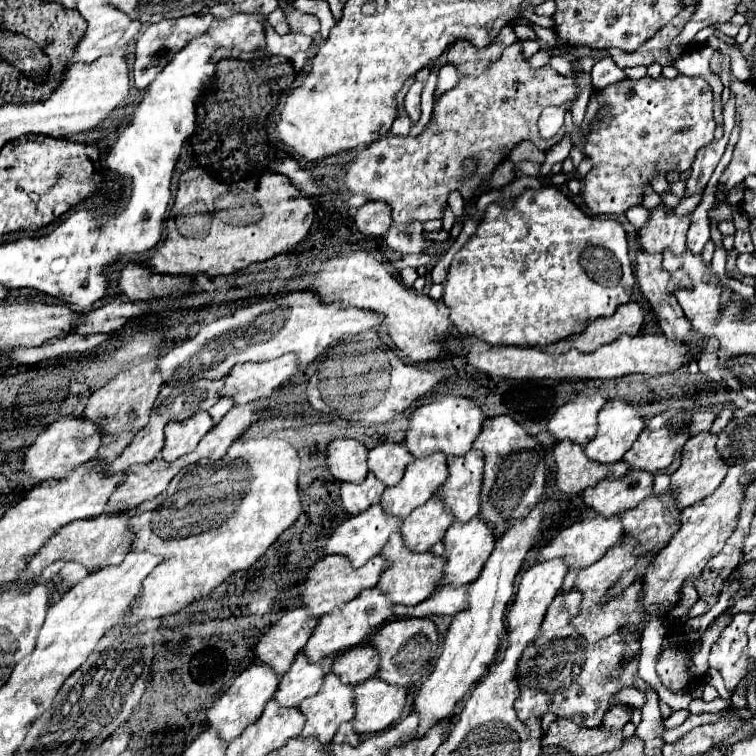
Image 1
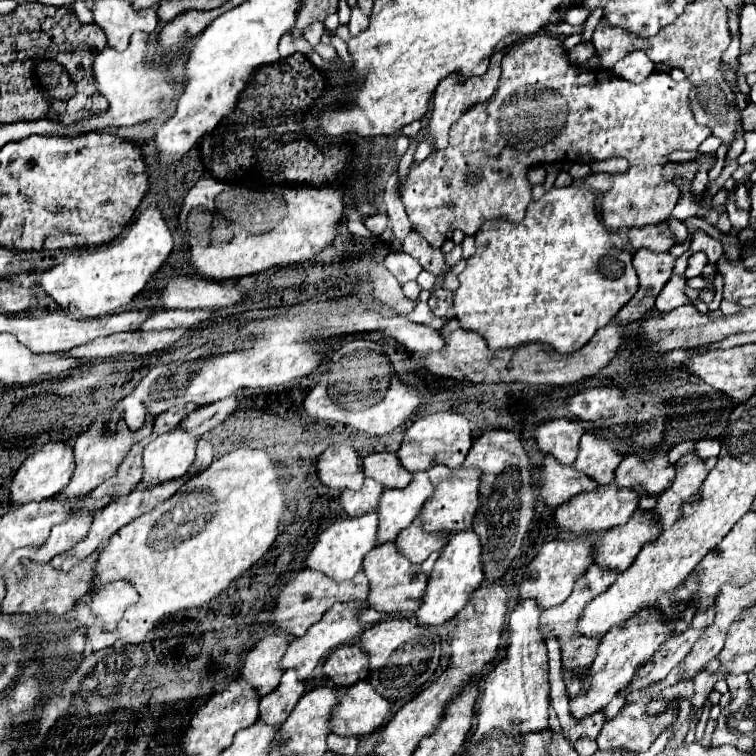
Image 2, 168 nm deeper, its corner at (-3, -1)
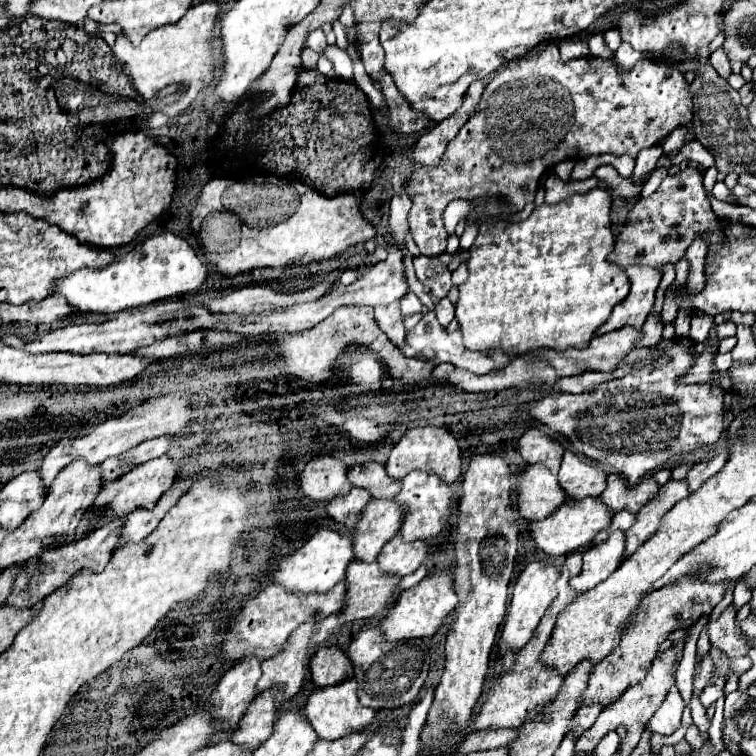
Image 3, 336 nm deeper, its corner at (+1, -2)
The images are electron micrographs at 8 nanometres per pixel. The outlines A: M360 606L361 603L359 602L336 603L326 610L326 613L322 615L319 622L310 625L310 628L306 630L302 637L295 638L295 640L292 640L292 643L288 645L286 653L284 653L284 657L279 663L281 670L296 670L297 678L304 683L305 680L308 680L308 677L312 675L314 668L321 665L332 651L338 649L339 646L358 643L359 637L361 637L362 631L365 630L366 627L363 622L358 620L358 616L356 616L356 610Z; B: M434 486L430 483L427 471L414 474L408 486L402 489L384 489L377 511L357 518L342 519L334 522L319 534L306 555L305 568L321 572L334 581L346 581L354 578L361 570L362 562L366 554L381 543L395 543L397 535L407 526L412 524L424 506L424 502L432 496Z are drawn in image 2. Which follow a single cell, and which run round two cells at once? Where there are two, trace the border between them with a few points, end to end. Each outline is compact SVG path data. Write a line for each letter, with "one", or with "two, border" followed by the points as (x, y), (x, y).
A: one
B: two, border (377, 511), (377, 528), (377, 544)

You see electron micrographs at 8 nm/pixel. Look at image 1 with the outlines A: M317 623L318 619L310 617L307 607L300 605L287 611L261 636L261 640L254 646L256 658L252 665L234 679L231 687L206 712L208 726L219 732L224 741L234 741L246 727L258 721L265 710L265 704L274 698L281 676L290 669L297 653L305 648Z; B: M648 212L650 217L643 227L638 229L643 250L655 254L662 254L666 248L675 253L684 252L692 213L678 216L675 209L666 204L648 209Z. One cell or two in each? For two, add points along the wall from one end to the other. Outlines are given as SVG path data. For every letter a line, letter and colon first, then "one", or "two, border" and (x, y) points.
A: two, border (254, 660), (267, 664), (280, 676)
B: one

